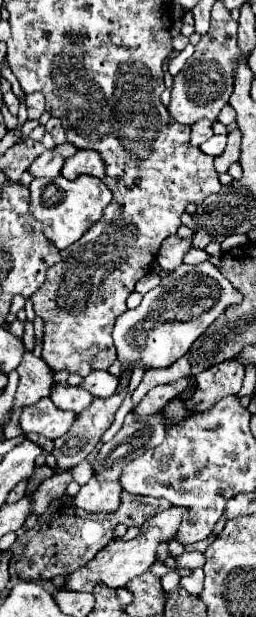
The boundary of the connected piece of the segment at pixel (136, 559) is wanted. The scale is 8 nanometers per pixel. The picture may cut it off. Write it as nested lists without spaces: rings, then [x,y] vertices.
[[[169,507],[167,511],[161,511],[159,515],[155,515],[153,519],[147,519],[141,527],[141,533],[135,539],[111,541],[85,567],[79,567],[77,571],[73,571],[67,577],[65,587],[73,589],[73,591],[93,591],[95,585],[99,585],[99,583],[105,583],[109,587],[125,587],[131,579],[135,579],[137,575],[143,575],[145,571],[151,569],[151,565],[157,561],[157,547],[161,543],[171,541],[177,535],[183,515],[185,515],[185,507]]]

